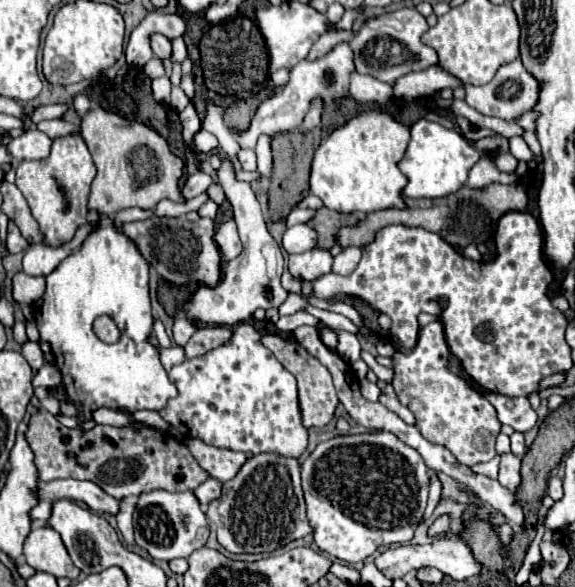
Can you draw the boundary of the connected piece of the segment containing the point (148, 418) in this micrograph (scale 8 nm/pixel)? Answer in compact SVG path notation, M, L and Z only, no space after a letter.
M152 410L134 412L132 418L134 418L136 422L142 422L142 424L146 424L146 426L154 426L154 428L158 428L158 430L166 430L166 428L168 428L168 422L162 420L160 414L158 414L158 412L152 412Z

